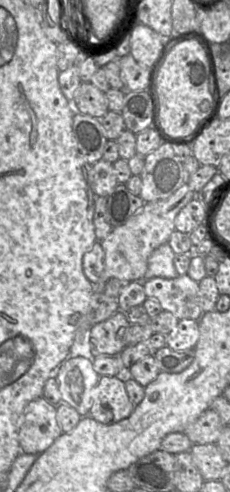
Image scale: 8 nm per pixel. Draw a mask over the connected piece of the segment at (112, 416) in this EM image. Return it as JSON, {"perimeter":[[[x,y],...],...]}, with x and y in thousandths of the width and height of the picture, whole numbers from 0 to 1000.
{"perimeter":[[[543,762],[439,764],[383,843],[435,860],[491,862],[561,848],[583,829],[543,789]]]}

